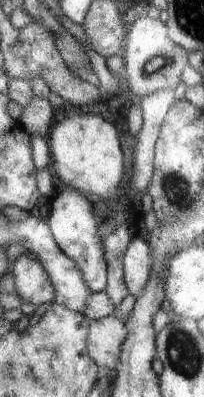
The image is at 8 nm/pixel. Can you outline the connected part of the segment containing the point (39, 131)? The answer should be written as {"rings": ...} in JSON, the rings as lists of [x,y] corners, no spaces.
{"rings":[[[34,96],[27,105],[23,117],[25,128],[32,136],[42,136],[48,140],[52,127],[56,121],[54,118],[54,106],[48,99]]]}

